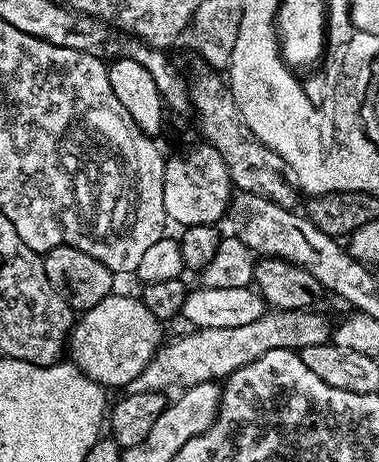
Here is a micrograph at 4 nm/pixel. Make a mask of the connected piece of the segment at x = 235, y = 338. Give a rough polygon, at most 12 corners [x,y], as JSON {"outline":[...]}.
{"outline":[[316,309],[165,342],[131,393],[223,381],[270,349],[327,343]]}

